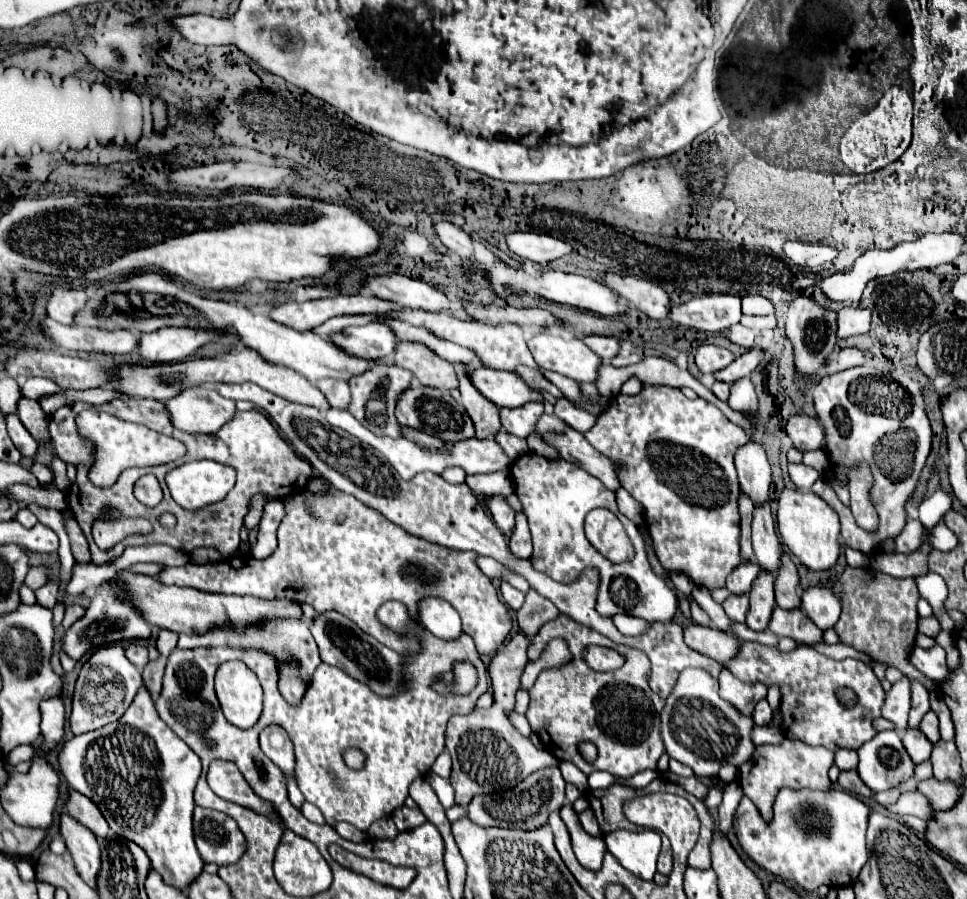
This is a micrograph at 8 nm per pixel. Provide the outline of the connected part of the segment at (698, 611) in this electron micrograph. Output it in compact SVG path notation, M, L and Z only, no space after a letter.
M694 600L690 602L690 608L692 608L692 620L694 620L696 624L710 626L710 622L712 622L712 620L708 618L708 614L706 614L706 612L704 612L704 610L702 610L702 608L700 608L700 606L694 602Z

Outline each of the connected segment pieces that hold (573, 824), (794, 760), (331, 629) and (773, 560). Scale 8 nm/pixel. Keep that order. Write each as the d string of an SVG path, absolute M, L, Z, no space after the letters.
M566 804L562 810L560 810L560 818L564 820L568 832L570 832L570 838L572 838L572 848L574 848L574 854L578 858L578 862L588 868L588 870L600 870L602 866L602 856L606 852L606 844L602 838L594 838L590 836L580 820L578 820L578 814L574 812L574 808L570 804Z
M784 736L780 744L764 744L756 748L756 754L750 762L740 766L738 782L744 788L744 794L760 808L760 814L770 820L772 818L772 802L780 788L828 788L828 768L834 764L834 752L824 746L810 746L800 740L792 740Z
M324 612L316 614L310 632L320 648L320 658L326 664L332 664L346 674L354 676L356 680L368 684L376 694L390 696L396 692L396 688L402 686L402 668L400 668L400 654L394 650L388 650L384 644L380 644L376 638L368 636L364 630L356 628L352 620L346 616L340 616L338 612Z
M756 504L754 506L754 520L752 520L752 548L756 554L756 562L768 570L776 572L780 564L782 544L778 542L772 510L770 504Z

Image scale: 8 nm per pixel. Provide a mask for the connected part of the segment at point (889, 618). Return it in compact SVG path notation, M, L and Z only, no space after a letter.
M846 566L840 580L832 586L832 592L840 598L842 604L842 616L834 626L840 642L868 654L872 660L898 668L908 678L922 680L928 690L936 688L936 684L924 678L908 660L914 648L914 638L918 634L916 602L920 594L914 578L894 578L884 572L870 572L868 568Z

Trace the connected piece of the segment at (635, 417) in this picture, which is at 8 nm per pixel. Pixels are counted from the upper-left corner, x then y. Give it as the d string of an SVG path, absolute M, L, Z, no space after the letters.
M644 384L642 392L636 396L614 396L584 436L600 454L608 456L618 466L616 472L622 488L644 506L646 526L662 566L668 572L688 574L696 586L704 586L708 590L722 588L730 570L742 562L738 544L740 486L734 468L734 452L750 440L748 434L704 398L690 400L680 392L680 388Z

